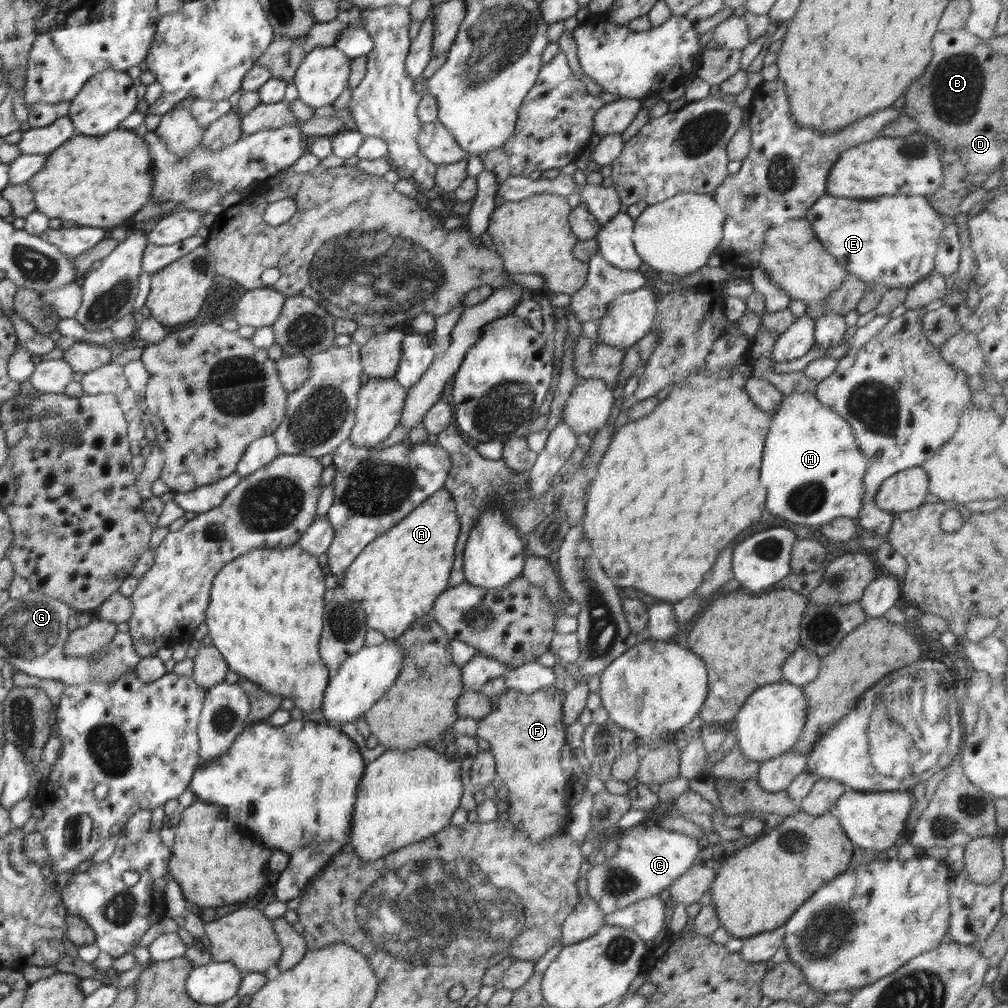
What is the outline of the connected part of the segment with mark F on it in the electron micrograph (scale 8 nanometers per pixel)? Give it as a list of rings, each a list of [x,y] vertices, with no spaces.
[[[556,686],[546,687],[531,693],[525,693],[514,689],[508,689],[498,701],[498,709],[490,712],[479,719],[475,736],[488,741],[491,746],[492,756],[495,758],[495,772],[498,780],[502,780],[506,798],[510,802],[508,821],[517,829],[523,830],[533,846],[551,836],[559,835],[568,826],[571,816],[570,808],[565,798],[571,787],[573,778],[564,775],[560,766],[560,751],[567,744],[566,726],[564,726],[563,715],[564,694],[560,693]]]

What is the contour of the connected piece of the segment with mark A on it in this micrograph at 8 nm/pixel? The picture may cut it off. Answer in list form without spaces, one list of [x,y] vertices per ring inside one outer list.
[[[442,488],[438,492],[434,492],[430,495],[418,508],[414,508],[409,515],[403,517],[403,519],[390,528],[384,535],[378,536],[376,540],[370,542],[368,546],[364,547],[364,550],[360,554],[356,555],[356,558],[352,561],[352,564],[347,568],[343,584],[343,590],[341,591],[342,596],[348,597],[350,600],[355,600],[360,603],[360,606],[366,612],[368,616],[367,627],[382,632],[387,639],[397,639],[408,627],[410,623],[413,623],[418,617],[430,614],[433,604],[436,602],[441,592],[444,592],[449,586],[449,578],[453,567],[452,562],[455,559],[455,546],[457,544],[459,535],[461,532],[461,524],[459,516],[455,511],[455,504],[452,495],[445,489]]]

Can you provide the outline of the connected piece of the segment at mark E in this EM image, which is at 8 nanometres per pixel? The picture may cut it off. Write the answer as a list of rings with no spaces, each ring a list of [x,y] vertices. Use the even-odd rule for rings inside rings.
[[[824,194],[808,209],[805,217],[810,221],[817,239],[850,275],[858,276],[871,286],[885,285],[890,289],[910,288],[935,270],[934,257],[940,233],[946,228],[946,224],[940,219],[939,213],[932,209],[925,195],[882,195],[866,200],[850,200]]]

